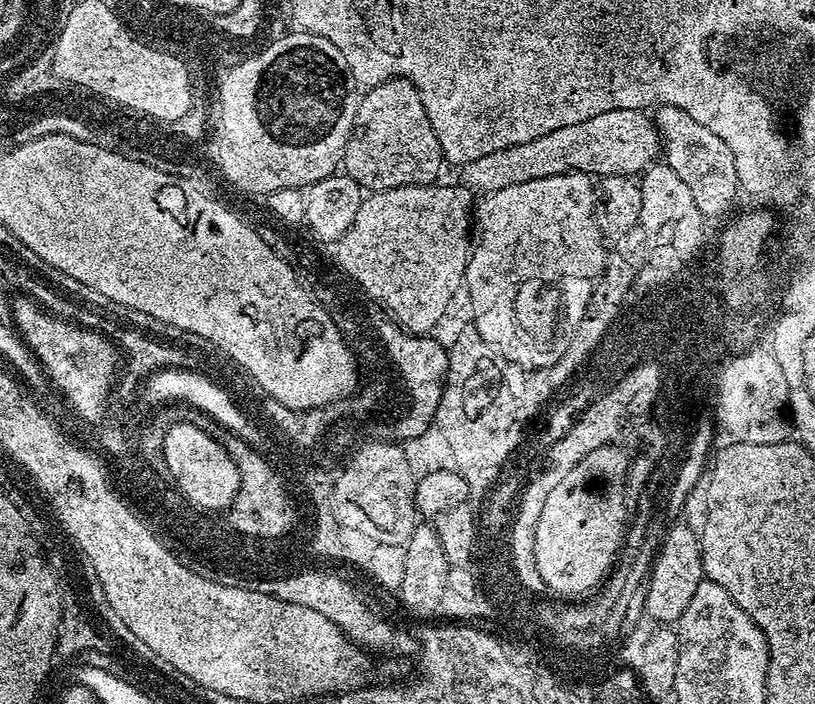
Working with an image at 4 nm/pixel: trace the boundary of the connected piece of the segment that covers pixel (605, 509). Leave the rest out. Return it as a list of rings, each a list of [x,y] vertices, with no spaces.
[[[609,446],[586,454],[586,458],[582,458],[582,462],[578,462],[578,466],[574,466],[574,470],[570,470],[570,474],[566,474],[566,478],[562,478],[554,490],[550,490],[550,498],[546,498],[540,508],[534,551],[545,586],[552,584],[552,594],[557,597],[583,597],[583,592],[590,591],[607,574],[608,567],[616,560],[616,551],[621,551],[626,533],[624,496],[626,497],[626,473],[630,464],[618,449],[619,447]]]

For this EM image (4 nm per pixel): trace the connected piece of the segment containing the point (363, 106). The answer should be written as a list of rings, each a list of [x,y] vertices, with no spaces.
[[[387,80],[359,97],[342,168],[360,188],[373,193],[411,184],[434,184],[441,179],[440,167],[445,164],[420,91],[409,80]]]

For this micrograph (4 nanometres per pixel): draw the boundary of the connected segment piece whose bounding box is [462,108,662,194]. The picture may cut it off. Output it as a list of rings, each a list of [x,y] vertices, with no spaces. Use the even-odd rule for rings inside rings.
[[[638,108],[606,110],[606,114],[586,118],[586,122],[562,126],[562,130],[550,130],[550,134],[534,138],[534,142],[522,142],[522,146],[510,146],[506,150],[494,150],[494,154],[486,154],[482,158],[474,158],[474,162],[463,165],[462,184],[473,193],[491,194],[522,182],[534,182],[534,178],[550,178],[554,174],[571,172],[585,172],[593,178],[636,178],[657,163],[661,152],[660,135],[647,111]]]

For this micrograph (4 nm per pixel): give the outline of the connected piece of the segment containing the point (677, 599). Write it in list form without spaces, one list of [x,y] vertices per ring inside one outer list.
[[[685,526],[667,529],[648,578],[648,593],[645,596],[646,612],[657,617],[662,626],[675,625],[686,610],[686,606],[690,606],[690,598],[694,598],[694,590],[698,590],[698,586],[705,579],[699,535]]]

